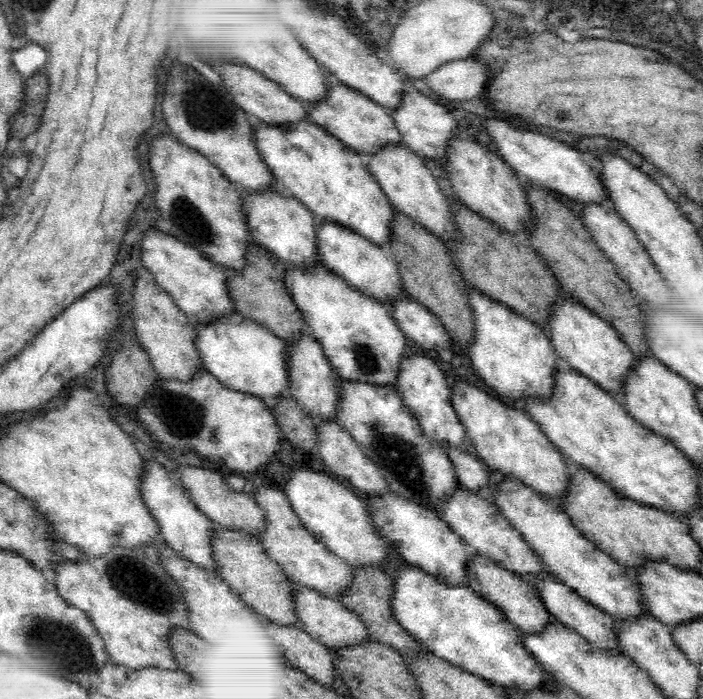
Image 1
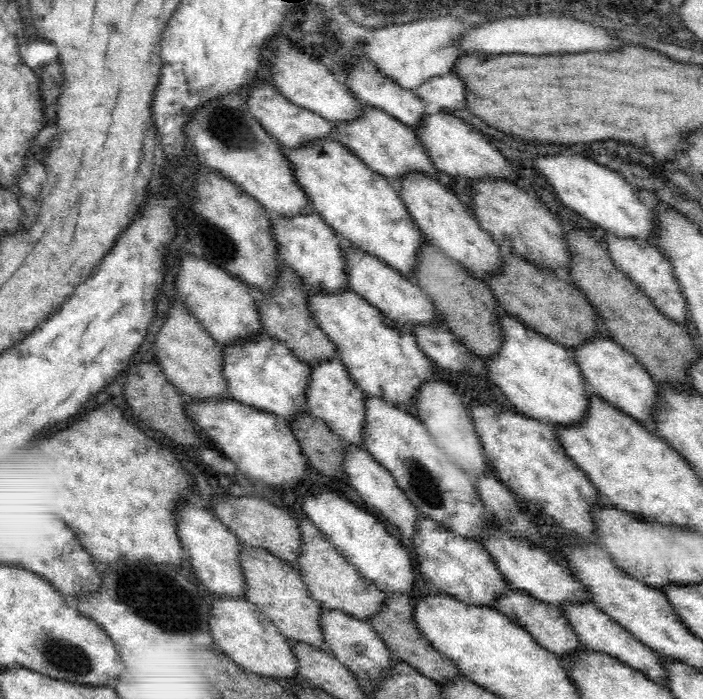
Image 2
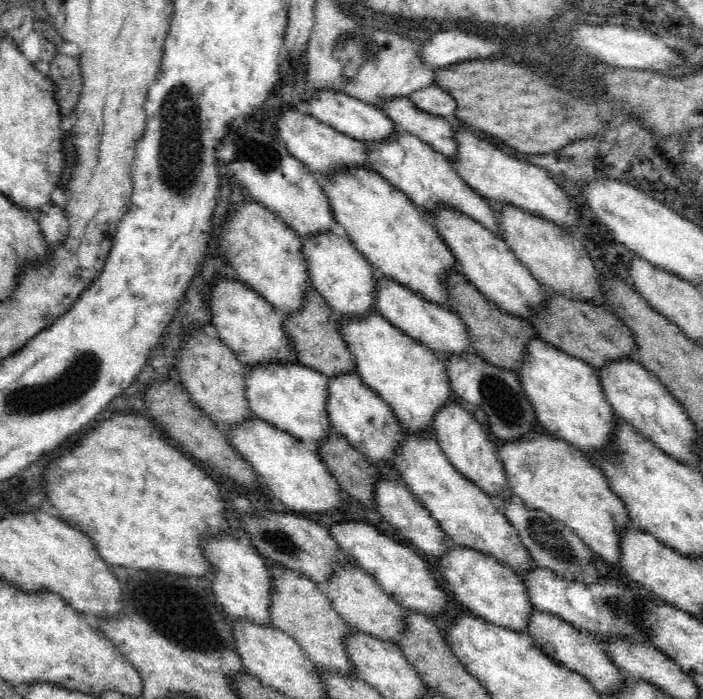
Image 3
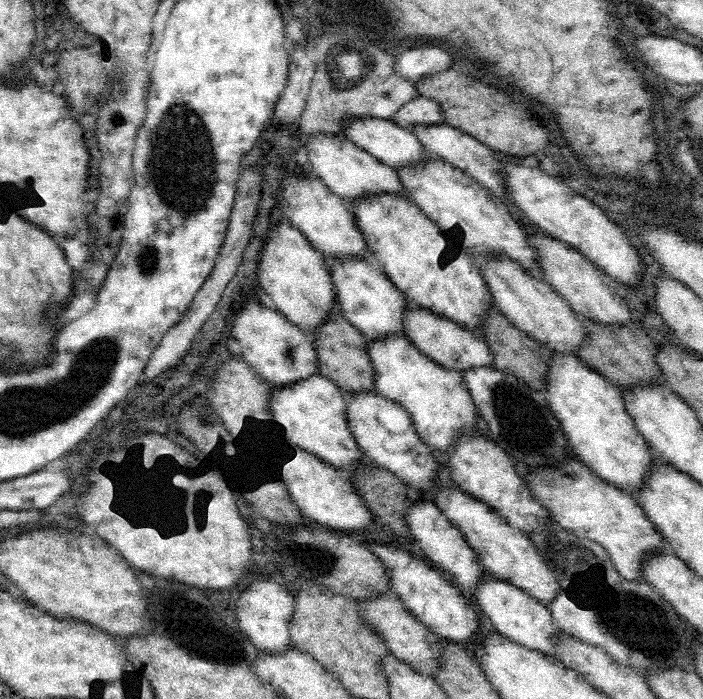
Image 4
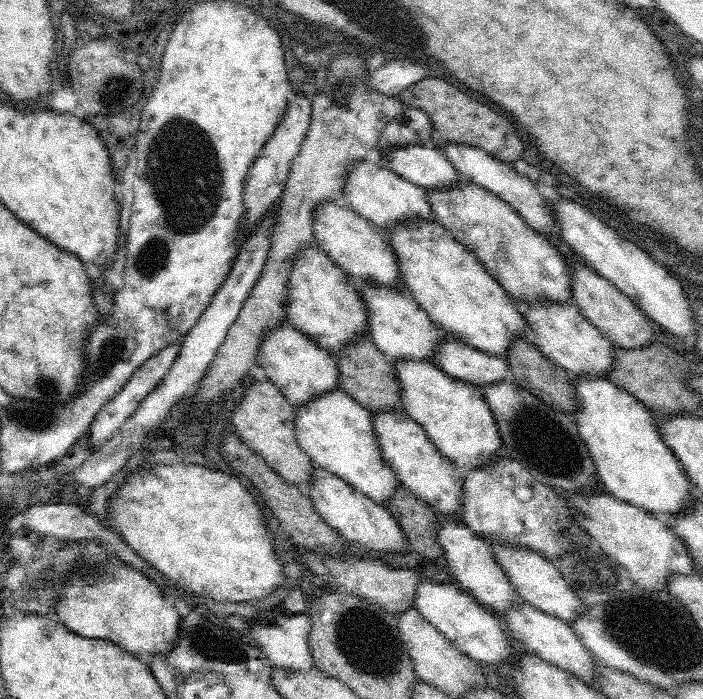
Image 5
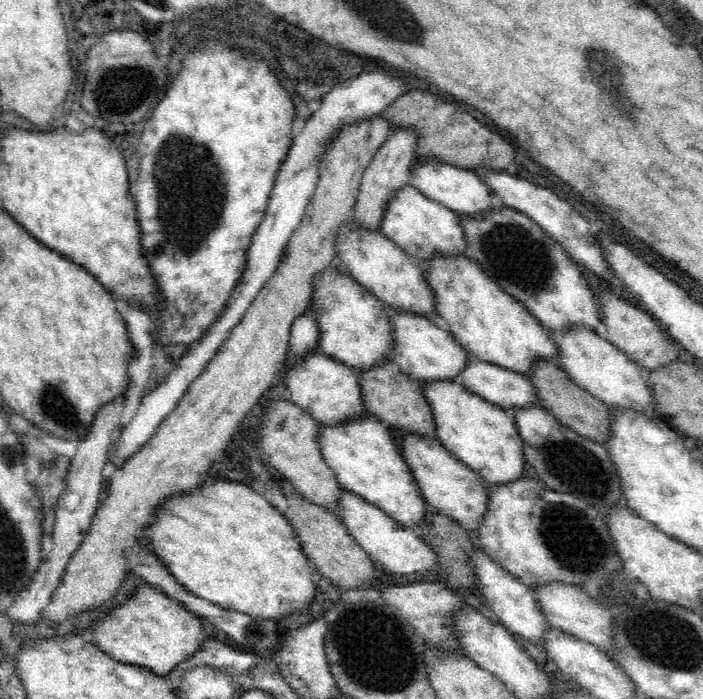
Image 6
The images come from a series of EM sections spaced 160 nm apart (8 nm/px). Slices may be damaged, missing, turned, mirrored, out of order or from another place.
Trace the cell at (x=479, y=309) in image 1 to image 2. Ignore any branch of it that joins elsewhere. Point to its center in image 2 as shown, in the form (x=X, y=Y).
(x=539, y=378)

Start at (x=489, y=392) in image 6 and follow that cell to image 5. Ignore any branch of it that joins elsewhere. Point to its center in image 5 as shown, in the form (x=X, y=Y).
(x=460, y=361)

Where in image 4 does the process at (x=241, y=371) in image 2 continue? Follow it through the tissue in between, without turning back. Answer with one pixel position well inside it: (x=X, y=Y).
(x=311, y=414)

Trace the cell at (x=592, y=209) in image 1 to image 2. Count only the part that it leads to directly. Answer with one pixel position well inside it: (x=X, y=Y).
(x=639, y=261)

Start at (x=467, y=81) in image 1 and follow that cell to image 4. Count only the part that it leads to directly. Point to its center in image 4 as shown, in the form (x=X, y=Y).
(x=420, y=111)

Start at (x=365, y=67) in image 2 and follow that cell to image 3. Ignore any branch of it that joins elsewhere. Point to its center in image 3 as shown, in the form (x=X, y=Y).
(x=434, y=130)

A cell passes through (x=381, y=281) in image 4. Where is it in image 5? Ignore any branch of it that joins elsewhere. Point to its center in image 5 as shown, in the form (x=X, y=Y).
(x=398, y=326)

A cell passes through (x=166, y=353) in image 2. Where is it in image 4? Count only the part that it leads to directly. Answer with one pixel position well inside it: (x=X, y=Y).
(x=240, y=397)

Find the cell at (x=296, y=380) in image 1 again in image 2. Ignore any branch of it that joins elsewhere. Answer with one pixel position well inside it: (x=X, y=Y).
(x=331, y=395)

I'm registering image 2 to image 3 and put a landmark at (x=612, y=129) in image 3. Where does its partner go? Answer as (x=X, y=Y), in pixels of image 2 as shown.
(x=612, y=129)

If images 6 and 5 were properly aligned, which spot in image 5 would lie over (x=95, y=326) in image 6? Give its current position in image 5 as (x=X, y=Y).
(x=95, y=326)

